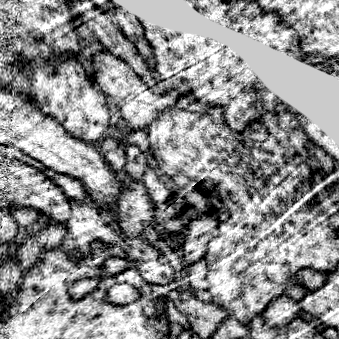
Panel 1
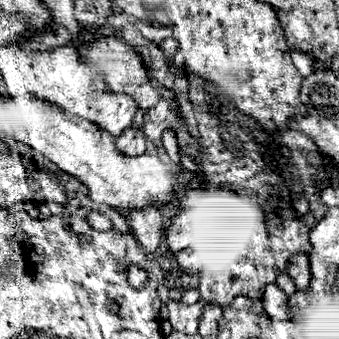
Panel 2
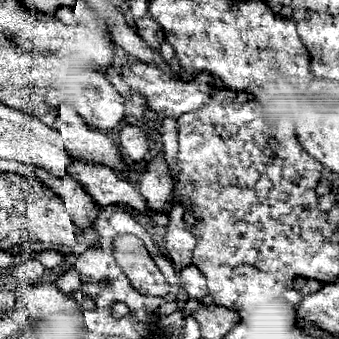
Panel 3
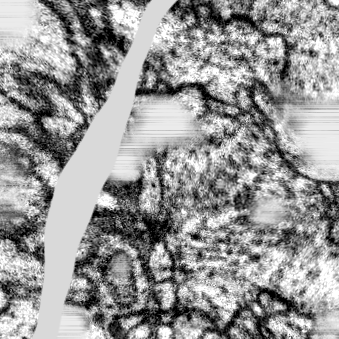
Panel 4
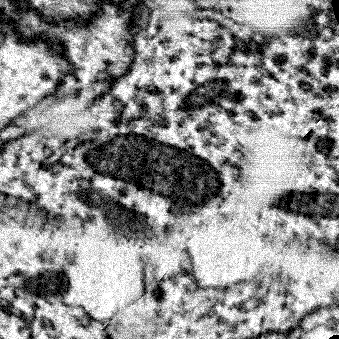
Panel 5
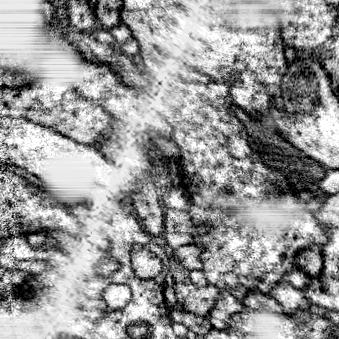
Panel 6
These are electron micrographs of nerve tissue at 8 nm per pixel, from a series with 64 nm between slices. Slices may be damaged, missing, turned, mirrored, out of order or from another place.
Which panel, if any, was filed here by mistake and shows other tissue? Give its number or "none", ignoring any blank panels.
5

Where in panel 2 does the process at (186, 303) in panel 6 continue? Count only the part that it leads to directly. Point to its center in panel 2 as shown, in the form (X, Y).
(187, 320)

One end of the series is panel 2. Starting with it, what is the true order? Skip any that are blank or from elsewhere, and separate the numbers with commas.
2, 6, 1, 3, 4

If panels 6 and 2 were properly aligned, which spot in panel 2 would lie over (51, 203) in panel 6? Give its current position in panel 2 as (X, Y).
(56, 181)

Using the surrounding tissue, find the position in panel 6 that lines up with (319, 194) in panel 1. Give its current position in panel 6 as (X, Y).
(302, 183)

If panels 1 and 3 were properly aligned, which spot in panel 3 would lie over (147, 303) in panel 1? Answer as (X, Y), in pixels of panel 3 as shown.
(139, 320)

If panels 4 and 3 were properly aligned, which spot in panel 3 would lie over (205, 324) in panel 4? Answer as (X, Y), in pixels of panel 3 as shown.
(235, 320)

